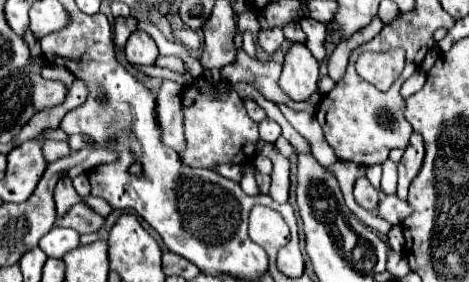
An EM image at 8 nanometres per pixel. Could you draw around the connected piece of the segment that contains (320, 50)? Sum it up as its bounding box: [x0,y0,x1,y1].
[299,18,325,62]

